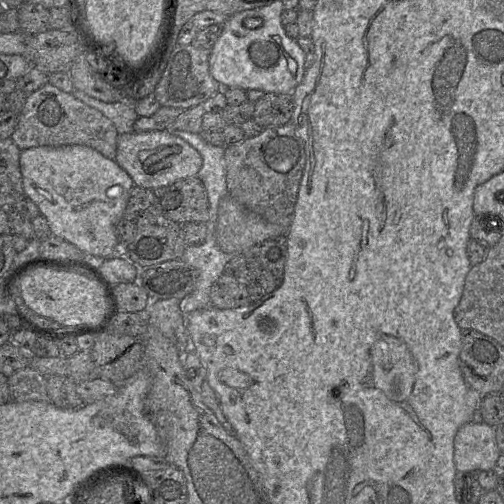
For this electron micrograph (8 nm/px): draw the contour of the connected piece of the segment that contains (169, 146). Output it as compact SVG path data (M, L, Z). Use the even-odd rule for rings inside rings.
M166 129L118 134L115 161L132 178L135 186L149 190L196 177L202 167L200 153Z

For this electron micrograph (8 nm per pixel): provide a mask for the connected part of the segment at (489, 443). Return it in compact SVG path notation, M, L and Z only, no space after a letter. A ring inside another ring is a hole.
M470 422L458 429L453 455L458 473L494 470L501 455L494 427L484 422Z

